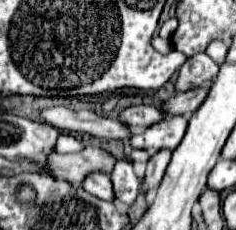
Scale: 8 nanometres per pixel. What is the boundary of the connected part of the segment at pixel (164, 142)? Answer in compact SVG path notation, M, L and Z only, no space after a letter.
M167 117L151 127L147 127L143 133L137 133L129 139L133 149L145 149L145 151L159 151L159 149L175 149L187 129L187 119L185 117Z

